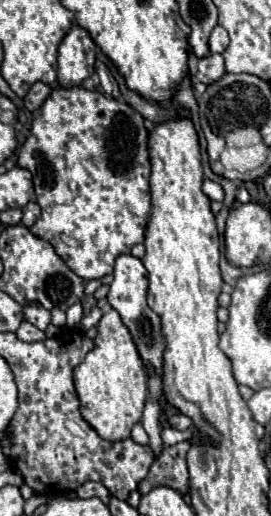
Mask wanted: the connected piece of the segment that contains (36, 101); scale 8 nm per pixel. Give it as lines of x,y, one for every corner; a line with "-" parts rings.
36,82
32,88
30,88
30,92
26,94
26,98
24,98
24,106
30,110
30,112
36,112
40,106
42,106
42,102
46,100
46,96
50,94
50,86
48,84
42,84
42,82

